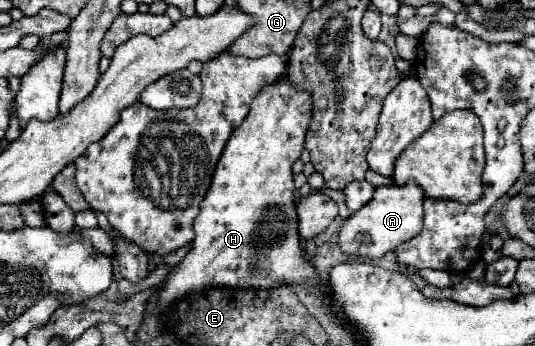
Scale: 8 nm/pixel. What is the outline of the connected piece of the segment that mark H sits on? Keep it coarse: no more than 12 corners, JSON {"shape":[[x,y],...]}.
{"shape":[[282,74],[230,136],[162,302],[318,286],[292,164],[312,120]]}

